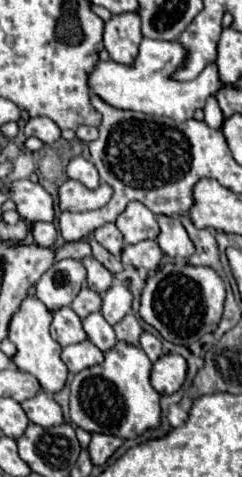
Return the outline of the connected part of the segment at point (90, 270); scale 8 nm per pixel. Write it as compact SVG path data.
M93 256L83 258L83 266L87 270L87 286L91 290L95 290L95 292L101 294L101 292L105 292L111 286L113 274L103 264L99 264Z

